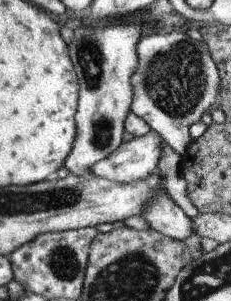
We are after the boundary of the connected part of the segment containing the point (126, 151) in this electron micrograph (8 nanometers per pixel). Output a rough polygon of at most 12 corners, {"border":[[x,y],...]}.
{"border":[[152,130],[127,137],[91,167],[121,184],[145,180],[161,156]]}

